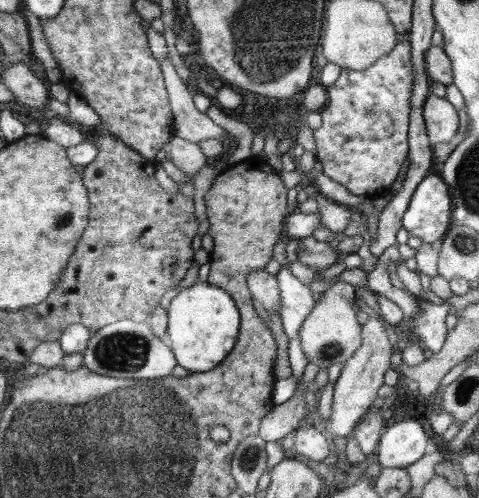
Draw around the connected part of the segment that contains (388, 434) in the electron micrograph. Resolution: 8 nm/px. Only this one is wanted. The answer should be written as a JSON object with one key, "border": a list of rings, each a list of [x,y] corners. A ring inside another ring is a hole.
{"border":[[[416,420],[395,421],[390,427],[384,428],[378,442],[378,462],[386,468],[408,468],[408,465],[420,460],[426,454],[426,446],[429,441],[428,435],[422,425]]]}

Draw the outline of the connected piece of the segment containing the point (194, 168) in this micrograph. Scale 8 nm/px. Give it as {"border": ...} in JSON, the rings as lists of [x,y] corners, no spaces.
{"border":[[[173,136],[163,148],[171,161],[180,169],[181,174],[186,174],[192,179],[195,179],[206,165],[207,156],[202,152],[199,144],[184,138]]]}

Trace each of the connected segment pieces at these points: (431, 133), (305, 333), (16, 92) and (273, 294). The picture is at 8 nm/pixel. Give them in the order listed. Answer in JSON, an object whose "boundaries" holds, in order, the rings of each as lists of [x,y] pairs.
{"boundaries":[[[[430,94],[422,106],[424,124],[432,146],[439,142],[450,142],[458,133],[460,121],[458,111],[445,98]]],[[[338,280],[315,302],[314,309],[300,328],[300,346],[310,364],[328,369],[333,364],[345,363],[362,345],[361,326],[357,322],[354,304],[355,288]]],[[[29,62],[13,64],[1,74],[1,81],[8,86],[8,90],[15,96],[15,100],[32,106],[45,108],[51,96],[42,80],[32,72]]],[[[254,270],[247,275],[247,288],[256,306],[261,310],[277,312],[280,309],[280,292],[277,279],[262,270]]]]}

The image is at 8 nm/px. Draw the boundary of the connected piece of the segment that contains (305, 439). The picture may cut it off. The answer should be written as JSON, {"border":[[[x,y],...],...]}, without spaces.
{"border":[[[309,420],[300,424],[296,429],[293,449],[308,460],[322,462],[330,453],[326,436],[313,427]]]}

